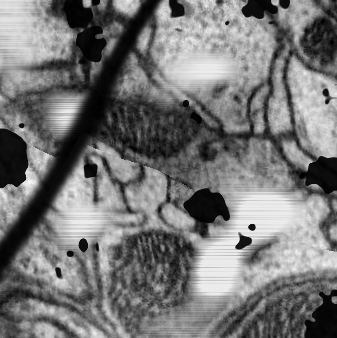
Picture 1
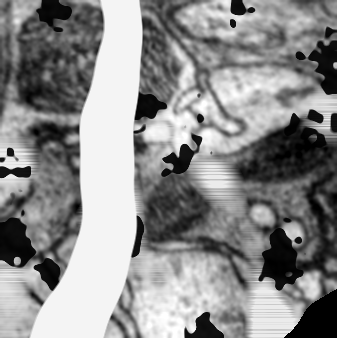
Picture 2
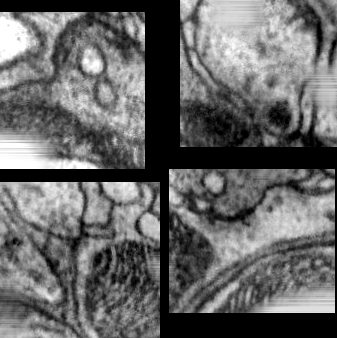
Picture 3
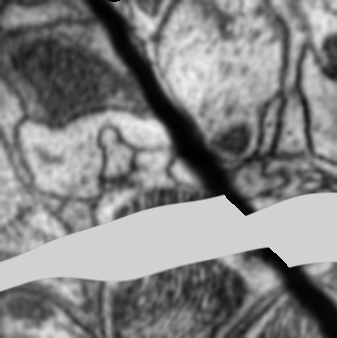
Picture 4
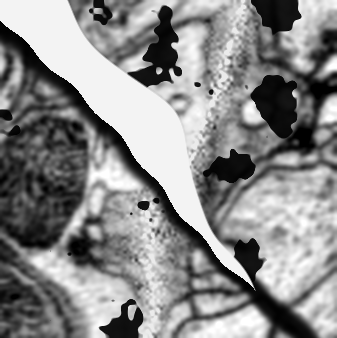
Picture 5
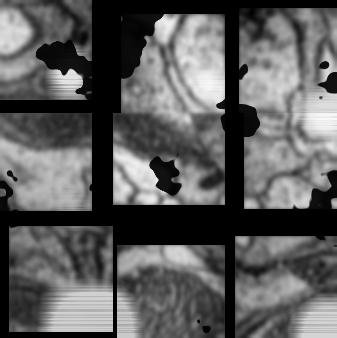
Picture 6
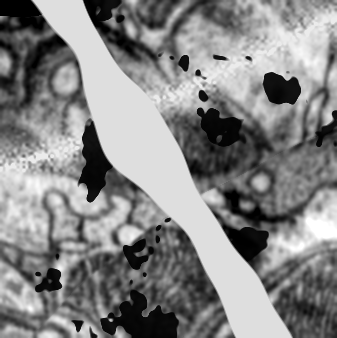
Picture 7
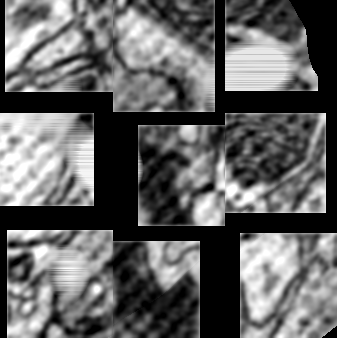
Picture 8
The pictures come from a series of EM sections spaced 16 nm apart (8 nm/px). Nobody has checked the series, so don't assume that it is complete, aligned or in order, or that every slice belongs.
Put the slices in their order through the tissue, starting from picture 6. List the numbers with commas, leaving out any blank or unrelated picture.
6, 8, 4, 3, 7, 2, 1, 5

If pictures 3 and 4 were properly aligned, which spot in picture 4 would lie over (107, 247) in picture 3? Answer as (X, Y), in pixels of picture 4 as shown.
(134, 198)

